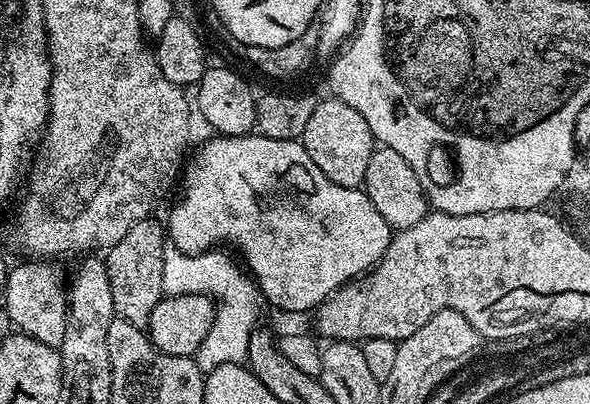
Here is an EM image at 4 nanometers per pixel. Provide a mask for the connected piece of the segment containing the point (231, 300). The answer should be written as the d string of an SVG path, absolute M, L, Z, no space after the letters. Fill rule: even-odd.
M169 247L163 255L163 287L168 296L206 293L217 304L213 326L207 331L207 337L203 339L195 354L197 366L202 371L227 363L240 365L248 358L249 336L258 324L257 312L260 311L261 305L263 306L256 284L247 279L240 268L237 270L223 253L226 252L184 253Z

